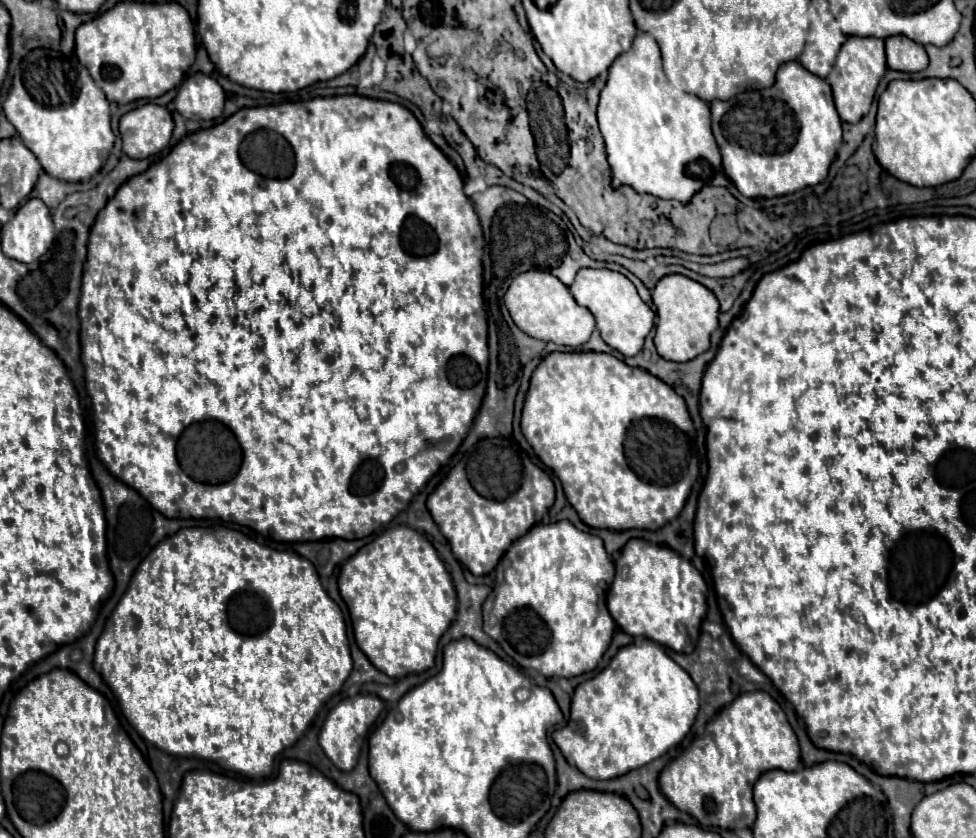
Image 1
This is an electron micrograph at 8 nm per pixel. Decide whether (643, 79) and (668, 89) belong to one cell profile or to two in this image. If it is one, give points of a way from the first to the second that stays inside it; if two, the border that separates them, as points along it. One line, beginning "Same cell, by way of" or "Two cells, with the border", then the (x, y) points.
Same cell, by way of (665, 90)

